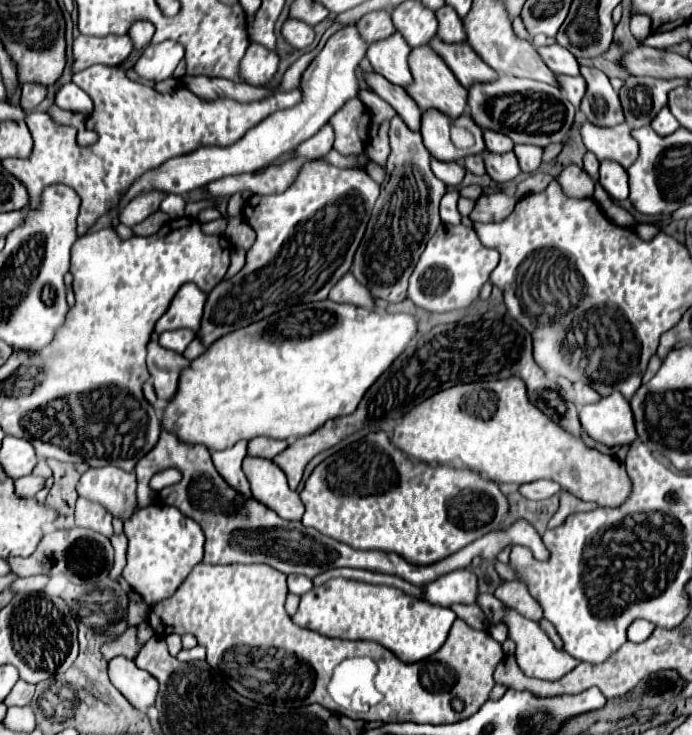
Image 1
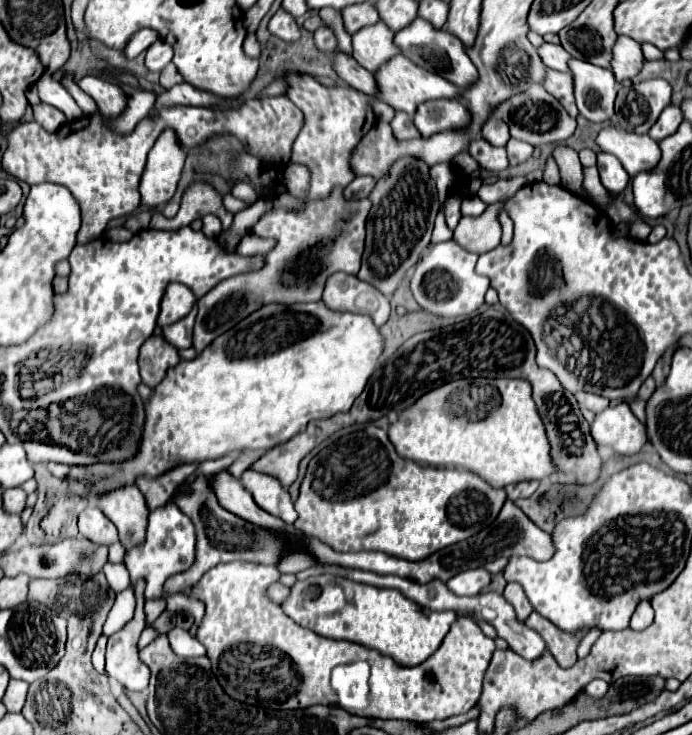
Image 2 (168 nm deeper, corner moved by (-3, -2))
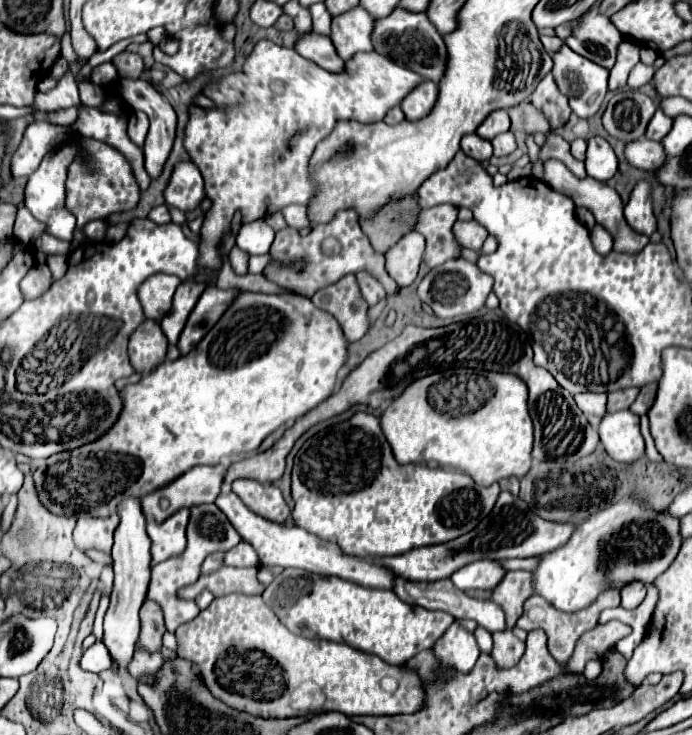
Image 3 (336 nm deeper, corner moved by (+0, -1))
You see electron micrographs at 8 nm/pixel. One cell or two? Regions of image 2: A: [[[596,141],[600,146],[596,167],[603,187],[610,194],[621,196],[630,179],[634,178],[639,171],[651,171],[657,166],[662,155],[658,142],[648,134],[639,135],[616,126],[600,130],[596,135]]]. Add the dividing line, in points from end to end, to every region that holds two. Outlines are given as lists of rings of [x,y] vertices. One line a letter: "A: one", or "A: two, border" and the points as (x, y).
A: two, border (600, 151), (612, 153), (619, 160), (630, 178)

